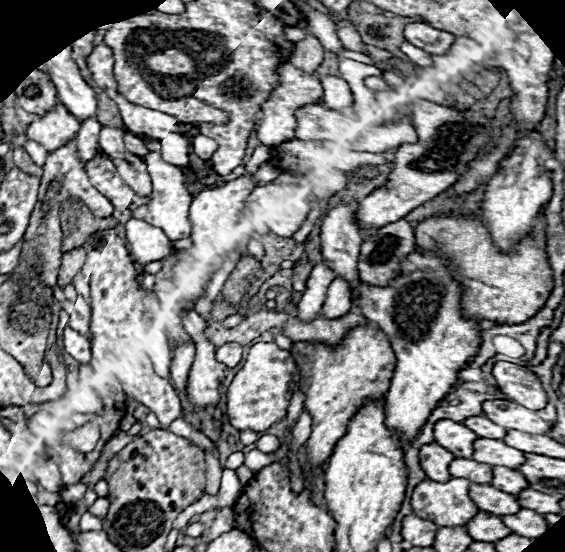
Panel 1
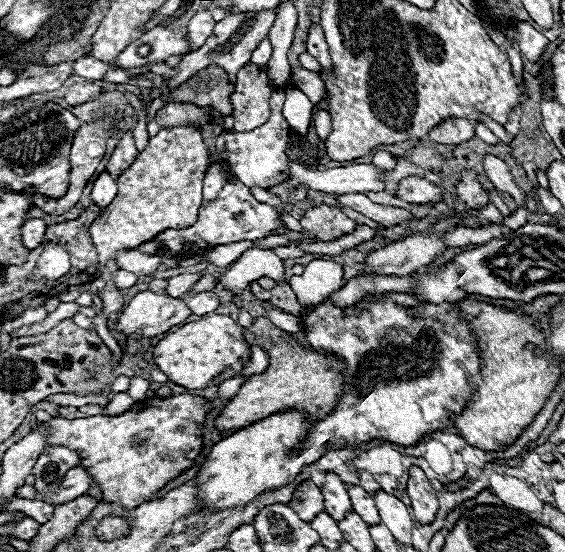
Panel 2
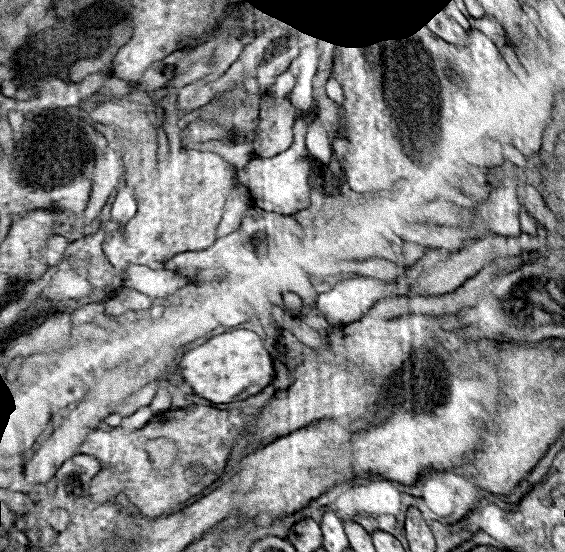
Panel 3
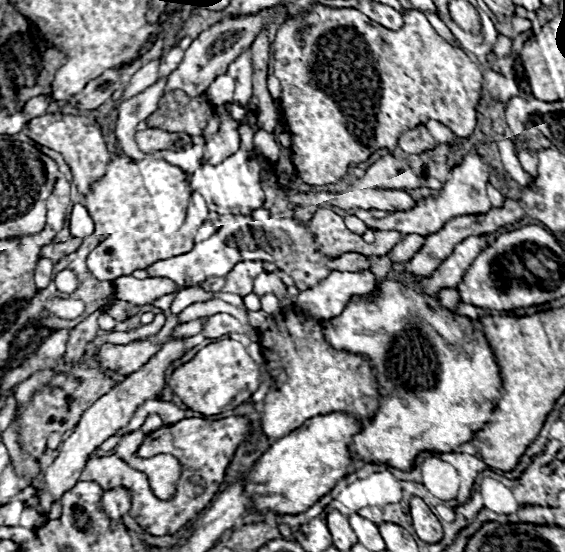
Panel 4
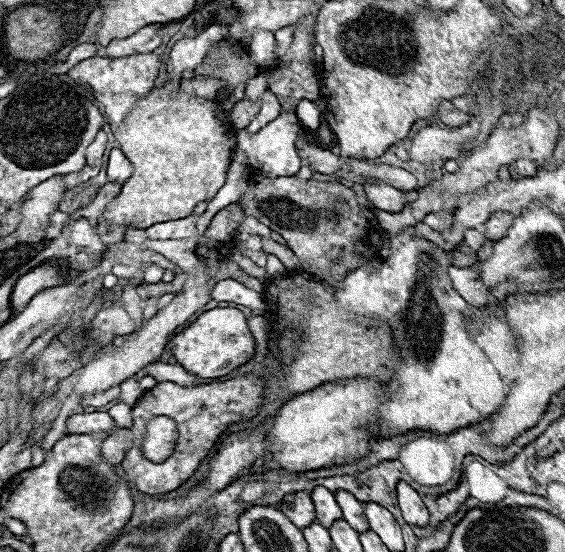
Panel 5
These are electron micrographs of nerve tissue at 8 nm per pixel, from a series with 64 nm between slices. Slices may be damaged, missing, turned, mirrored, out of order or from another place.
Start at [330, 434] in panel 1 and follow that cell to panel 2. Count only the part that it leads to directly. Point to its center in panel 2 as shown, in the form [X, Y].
[297, 379]

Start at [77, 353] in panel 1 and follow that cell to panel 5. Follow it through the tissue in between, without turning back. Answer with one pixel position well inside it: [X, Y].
[120, 169]

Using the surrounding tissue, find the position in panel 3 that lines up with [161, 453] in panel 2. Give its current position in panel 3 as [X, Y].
[183, 466]

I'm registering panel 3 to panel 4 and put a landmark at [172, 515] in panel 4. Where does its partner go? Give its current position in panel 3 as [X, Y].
[169, 497]

